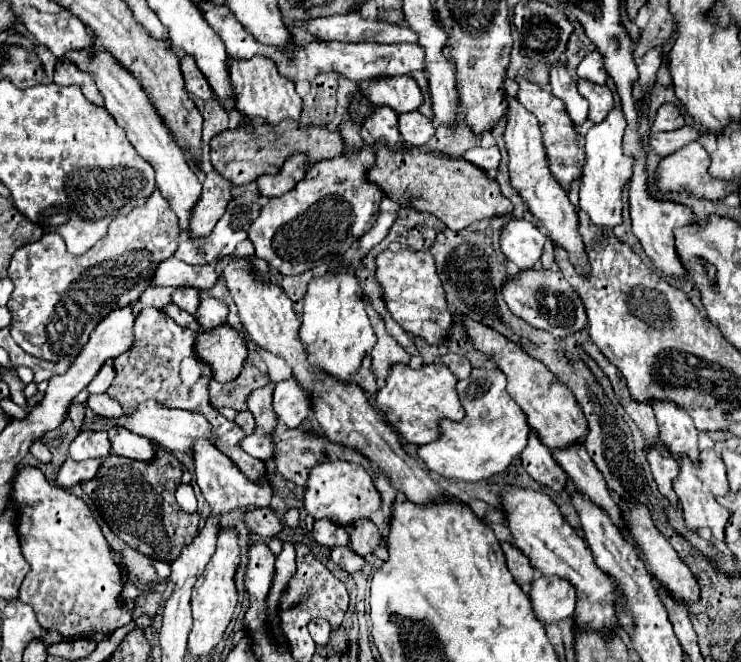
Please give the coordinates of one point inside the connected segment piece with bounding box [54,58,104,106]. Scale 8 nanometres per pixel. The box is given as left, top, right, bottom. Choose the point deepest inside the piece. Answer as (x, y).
(66, 72)

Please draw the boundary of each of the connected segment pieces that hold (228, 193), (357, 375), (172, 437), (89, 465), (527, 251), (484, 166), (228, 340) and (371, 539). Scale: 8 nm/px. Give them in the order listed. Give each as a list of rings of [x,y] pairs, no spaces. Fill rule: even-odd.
[[[210,170],[206,174],[202,186],[202,198],[198,200],[190,220],[190,238],[208,236],[208,232],[212,232],[214,224],[226,212],[228,202],[232,200],[232,184],[226,178],[222,178],[216,170]]]
[[[366,354],[364,360],[362,360],[360,370],[354,372],[354,374],[350,376],[350,380],[352,380],[354,384],[358,384],[362,390],[374,394],[374,392],[376,392],[376,378],[374,378],[374,374],[372,374],[372,370],[370,370],[370,368],[372,368],[370,362],[372,362],[372,358],[370,358],[370,354]]]
[[[146,400],[142,402],[138,408],[134,408],[132,412],[128,414],[122,414],[120,418],[96,418],[92,420],[90,424],[82,424],[80,430],[110,430],[112,426],[122,426],[122,428],[128,428],[130,432],[136,432],[136,434],[142,434],[150,440],[154,440],[156,444],[160,444],[162,448],[174,452],[174,450],[180,450],[180,452],[192,452],[192,440],[196,440],[198,436],[206,436],[208,440],[212,440],[210,436],[210,424],[206,422],[204,416],[200,416],[198,412],[188,412],[188,410],[178,410],[178,408],[166,408],[162,404],[158,404],[156,400]]]
[[[66,460],[54,480],[56,488],[72,488],[74,484],[80,484],[92,476],[96,476],[98,468],[100,468],[100,460],[84,460],[84,462],[74,462],[74,460]]]
[[[512,218],[500,228],[500,248],[504,256],[522,270],[540,264],[544,242],[546,236],[528,218]]]
[[[478,146],[478,148],[470,148],[468,152],[464,152],[462,158],[472,162],[474,166],[478,166],[484,172],[492,172],[500,164],[500,150],[496,146],[490,146],[490,148]]]
[[[222,324],[198,336],[198,356],[212,368],[216,380],[228,382],[234,380],[244,366],[248,356],[246,340],[232,326]]]
[[[356,520],[350,530],[352,550],[364,558],[370,558],[370,552],[380,542],[380,530],[370,520]]]

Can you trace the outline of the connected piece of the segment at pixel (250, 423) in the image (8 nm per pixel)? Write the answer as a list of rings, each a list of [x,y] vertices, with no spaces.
[[[244,410],[244,412],[238,412],[236,414],[236,418],[234,418],[234,422],[246,432],[246,434],[250,434],[250,432],[254,432],[254,420],[252,420],[252,412],[248,412],[248,410]]]

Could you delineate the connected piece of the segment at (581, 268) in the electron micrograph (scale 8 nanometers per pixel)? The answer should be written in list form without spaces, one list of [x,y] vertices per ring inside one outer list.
[[[506,94],[508,100],[508,112],[506,112],[506,130],[504,130],[504,142],[508,148],[510,156],[510,178],[512,186],[518,190],[520,198],[524,204],[530,208],[530,212],[548,228],[548,236],[554,244],[562,246],[574,264],[578,272],[588,272],[588,260],[586,260],[586,250],[582,236],[578,234],[578,216],[574,206],[568,200],[568,192],[560,186],[560,182],[552,176],[548,158],[546,158],[546,148],[542,144],[542,132],[538,128],[538,120],[532,112],[522,108],[522,104]]]

